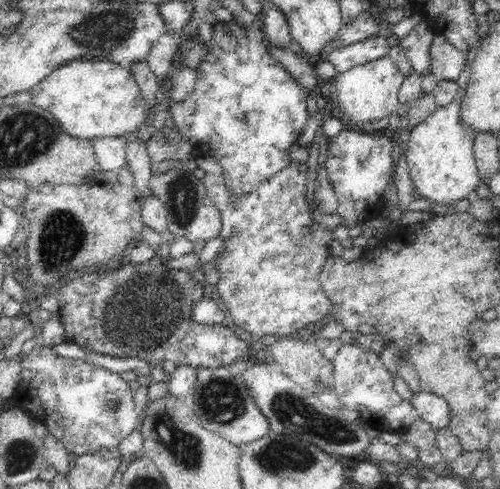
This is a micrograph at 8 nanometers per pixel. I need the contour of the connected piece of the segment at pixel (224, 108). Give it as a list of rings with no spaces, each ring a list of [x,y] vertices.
[[[234,18],[216,22],[207,54],[193,71],[194,89],[184,101],[175,103],[170,110],[169,125],[177,129],[179,138],[192,145],[208,143],[211,157],[222,166],[229,200],[254,191],[292,161],[288,150],[292,145],[302,146],[302,133],[310,117],[306,90],[268,52],[263,40],[259,23],[244,28]]]

